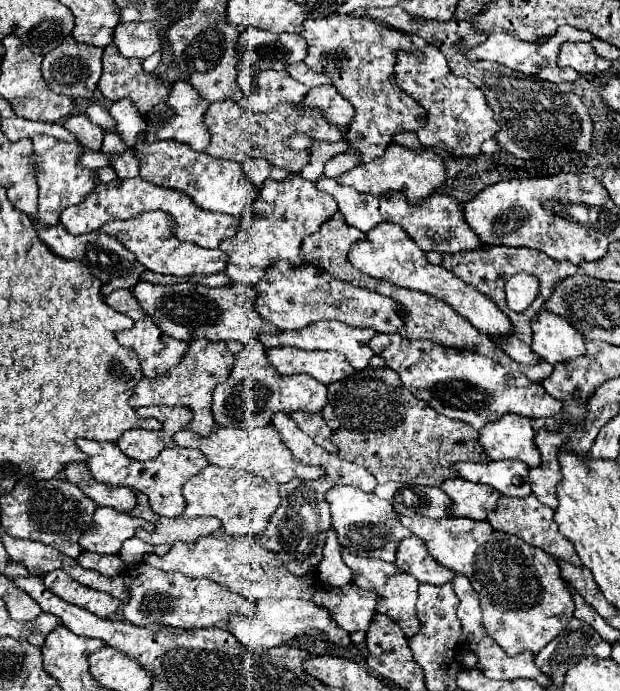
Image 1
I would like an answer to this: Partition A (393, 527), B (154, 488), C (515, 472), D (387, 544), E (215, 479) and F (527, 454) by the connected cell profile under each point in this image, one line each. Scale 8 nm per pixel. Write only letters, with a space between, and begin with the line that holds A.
A D
B
C
E
F

